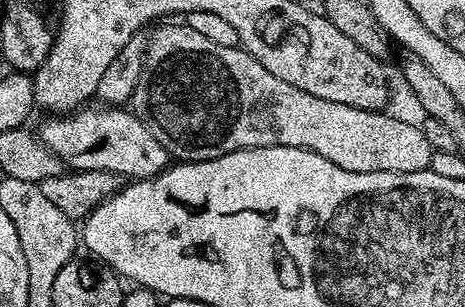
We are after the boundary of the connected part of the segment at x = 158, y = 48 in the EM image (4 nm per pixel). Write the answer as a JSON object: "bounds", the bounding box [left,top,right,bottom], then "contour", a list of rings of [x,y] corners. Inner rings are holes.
{"bounds":[130,22,433,172],"contour":[[[164,22],[157,28],[160,29],[148,36],[148,49],[144,55],[142,74],[138,78],[138,86],[132,92],[130,108],[150,130],[150,134],[154,134],[154,138],[158,138],[158,142],[162,142],[162,146],[166,146],[169,157],[180,162],[213,160],[214,158],[222,158],[226,154],[234,154],[251,148],[286,146],[287,148],[310,150],[314,154],[322,154],[322,158],[326,158],[326,162],[334,162],[334,166],[342,166],[342,170],[354,170],[355,172],[423,172],[428,168],[433,151],[430,142],[426,142],[426,134],[419,123],[411,124],[408,120],[399,120],[396,116],[387,116],[387,111],[384,110],[367,112],[366,110],[358,110],[354,106],[342,106],[342,102],[329,102],[327,98],[317,98],[314,94],[306,94],[306,90],[298,90],[298,86],[290,86],[290,82],[282,82],[282,78],[270,74],[270,70],[266,70],[266,66],[262,66],[262,62],[258,62],[243,48],[239,46],[235,48],[218,46],[218,42],[209,42],[203,34],[197,34],[195,30],[190,30],[187,23]]]}

